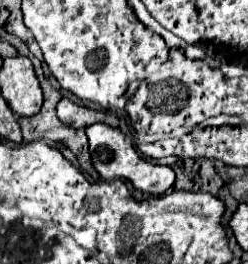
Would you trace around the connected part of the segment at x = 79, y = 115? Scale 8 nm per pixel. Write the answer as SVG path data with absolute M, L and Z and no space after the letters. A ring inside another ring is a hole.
M61 99L59 105L57 105L57 115L59 119L69 125L69 127L89 127L93 123L111 123L111 125L117 125L117 119L111 117L111 115L105 115L101 111L93 111L89 107L83 107L83 105L77 105L69 99Z

